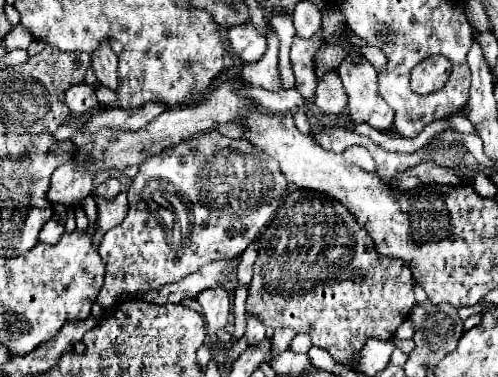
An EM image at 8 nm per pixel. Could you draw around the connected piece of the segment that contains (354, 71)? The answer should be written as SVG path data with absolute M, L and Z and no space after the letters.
M360 54L346 58L338 66L338 74L348 94L348 108L352 122L366 122L376 130L392 128L394 110L378 92L378 74Z

